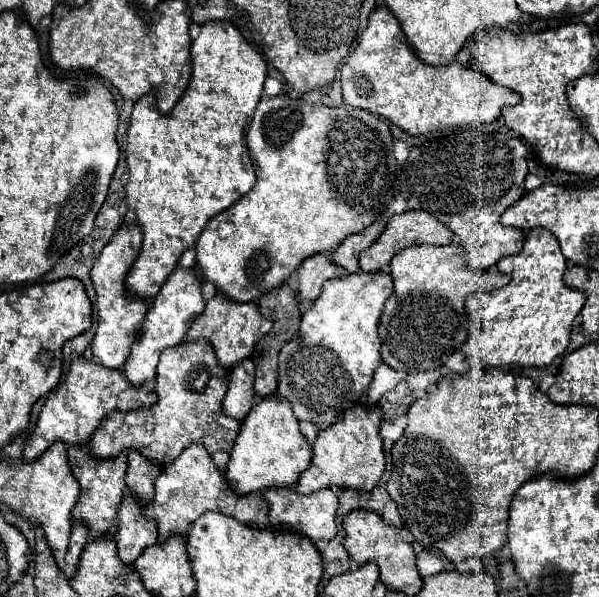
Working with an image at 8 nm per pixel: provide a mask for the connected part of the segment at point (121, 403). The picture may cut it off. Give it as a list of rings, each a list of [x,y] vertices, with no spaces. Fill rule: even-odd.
[[[72,355],[70,371],[40,409],[36,429],[26,441],[22,457],[26,461],[38,459],[56,439],[62,439],[64,443],[82,443],[96,431],[102,419],[112,411],[140,409],[146,405],[154,405],[156,399],[158,397],[152,389],[148,389],[146,385],[134,387],[120,369],[108,369],[100,363],[86,359],[84,355]]]

